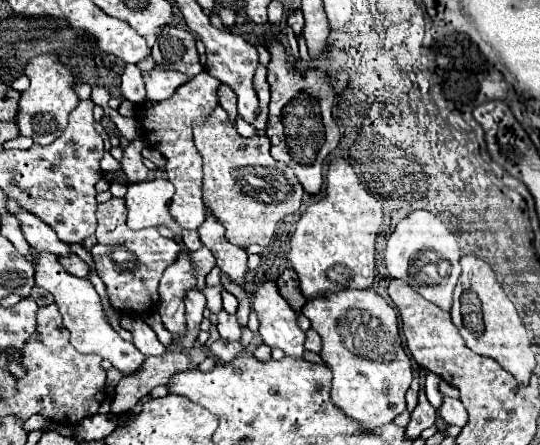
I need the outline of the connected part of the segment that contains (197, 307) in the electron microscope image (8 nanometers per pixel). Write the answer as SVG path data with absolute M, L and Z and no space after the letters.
M189 289L185 295L185 317L187 317L187 337L179 337L179 343L183 347L193 347L197 333L199 333L199 323L203 319L205 311L205 297L197 289Z

